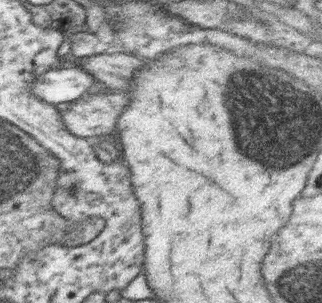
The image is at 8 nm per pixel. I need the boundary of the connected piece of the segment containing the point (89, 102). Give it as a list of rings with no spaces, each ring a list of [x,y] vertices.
[[[107,91],[85,93],[74,100],[65,112],[59,112],[67,132],[93,140],[99,136],[109,136],[116,130],[117,119],[130,103],[125,92]]]

